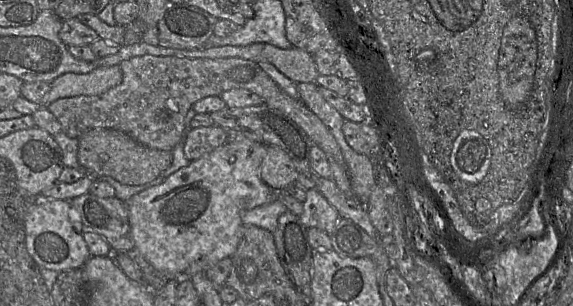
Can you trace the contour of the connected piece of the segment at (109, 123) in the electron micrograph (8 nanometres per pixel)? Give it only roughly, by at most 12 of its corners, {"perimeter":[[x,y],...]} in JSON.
{"perimeter":[[143,55],[122,82],[47,108],[96,128],[172,149],[197,101],[247,89],[344,164],[333,134],[258,63]]}

